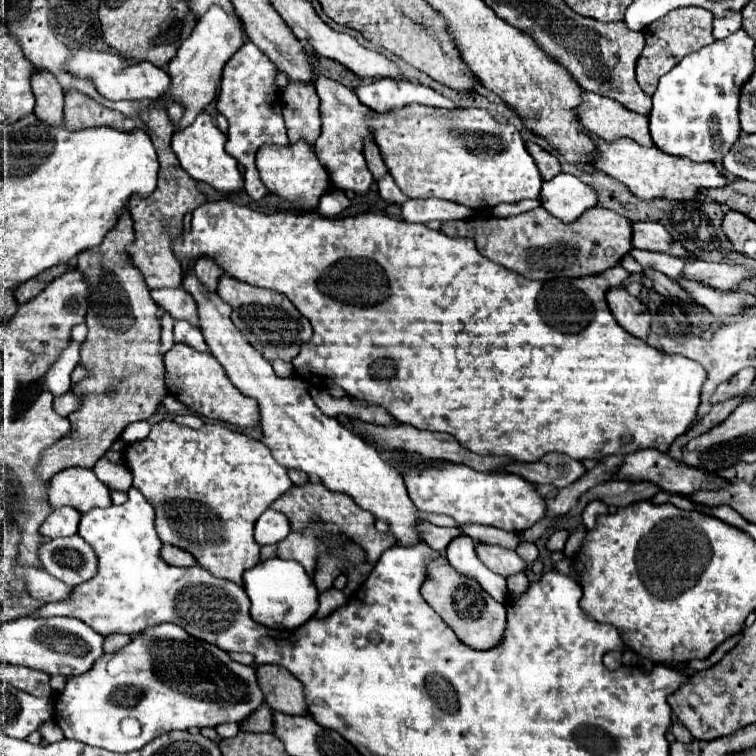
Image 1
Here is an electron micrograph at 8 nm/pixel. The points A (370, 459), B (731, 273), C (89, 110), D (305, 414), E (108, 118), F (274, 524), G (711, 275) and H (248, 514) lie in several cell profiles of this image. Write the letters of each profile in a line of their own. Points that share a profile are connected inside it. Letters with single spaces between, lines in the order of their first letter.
A D
B G
C E
F
H

